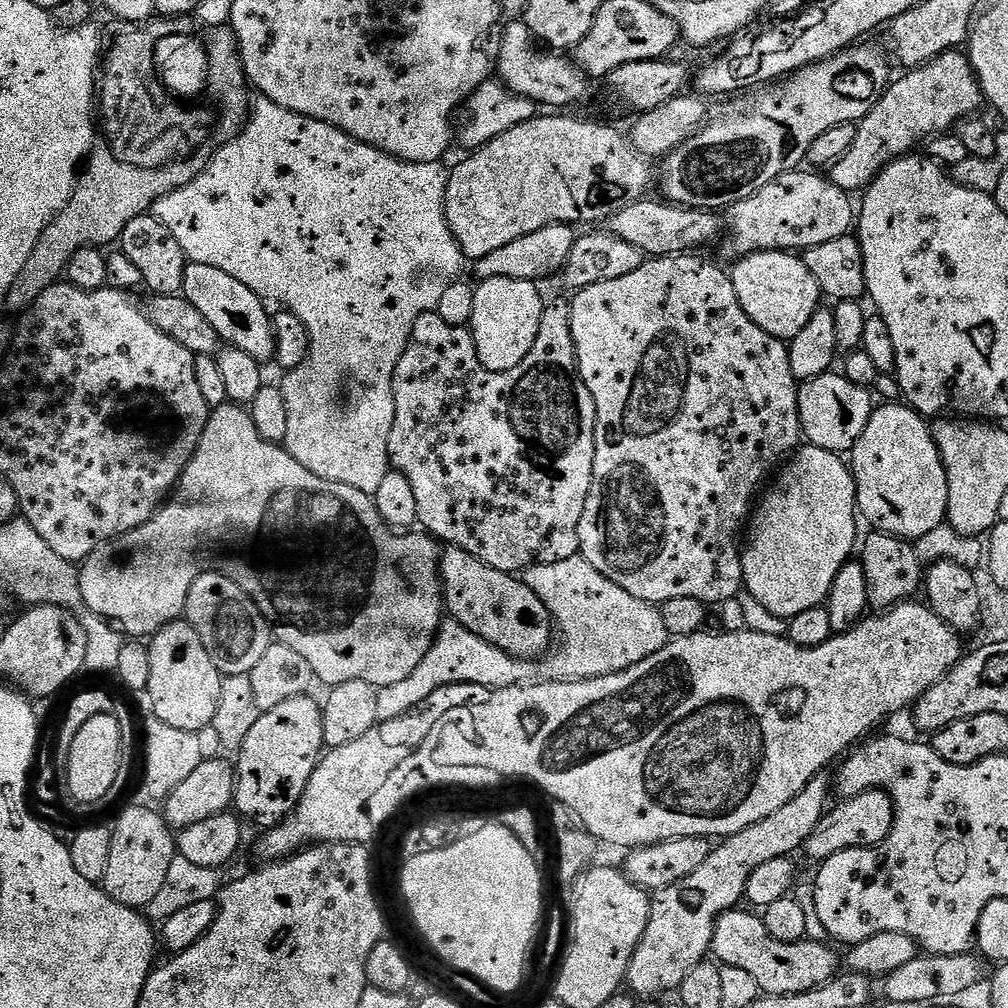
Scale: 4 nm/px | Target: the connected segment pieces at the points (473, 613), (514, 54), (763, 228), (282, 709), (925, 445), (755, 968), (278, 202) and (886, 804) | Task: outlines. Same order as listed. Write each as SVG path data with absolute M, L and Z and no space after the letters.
M451 546L443 549L438 560L438 571L442 585L442 600L452 611L452 616L468 632L473 632L473 637L479 638L483 643L499 648L505 656L514 656L521 660L540 658L549 651L548 639L553 639L554 628L544 603L524 585L523 579L517 578L513 573L494 570L486 566L478 558L466 554L466 550Z
M512 18L512 20L503 25L502 31L498 36L498 44L500 40L500 53L497 51L494 56L494 68L498 73L500 83L504 84L514 94L530 98L538 106L549 104L549 109L552 110L568 110L571 104L576 104L579 100L584 100L588 96L588 84L590 84L589 77L585 76L571 59L568 60L567 55L564 54L549 54L547 51L541 50L539 47L532 48L533 41L525 35L526 29L519 19Z
M804 171L784 172L750 198L727 209L728 248L733 257L750 256L753 252L807 250L853 231L854 204L848 201L849 193L834 186L827 175Z
M305 694L298 698L290 698L290 702L282 702L282 706L274 706L274 710L261 712L258 722L250 726L250 734L238 745L240 757L234 763L234 787L232 798L234 808L245 821L257 824L260 830L274 828L283 822L285 816L292 815L296 810L296 803L316 769L318 757L324 748L324 735L322 734L322 708L319 703L311 700L311 695Z
M903 402L873 407L866 430L862 430L850 453L859 515L863 519L865 516L875 531L909 542L945 523L948 514L948 475L928 424L925 417Z
M740 911L723 912L716 919L710 952L721 965L729 964L738 966L738 970L746 970L746 974L750 974L750 978L758 982L761 993L769 996L802 994L806 990L822 986L837 975L836 956L826 945L815 944L812 938L805 938L793 944L778 942L768 936L764 921L759 915L751 911Z
M257 95L251 101L250 111L248 113L248 122L244 125L236 137L233 138L229 144L224 144L221 148L216 149L211 160L208 161L199 174L192 179L189 184L182 186L178 190L174 190L170 194L166 194L162 199L157 200L154 205L154 215L157 220L160 220L162 226L166 226L166 230L170 232L174 238L174 242L178 244L184 251L185 257L191 263L201 264L202 266L214 266L214 270L222 270L226 274L230 274L230 278L238 278L238 282L242 282L242 286L248 286L250 290L254 290L254 294L260 297L265 302L280 304L276 306L283 306L287 311L292 312L300 319L300 324L308 331L308 357L303 360L297 368L291 369L287 373L288 376L284 380L284 384L279 385L280 393L284 396L286 404L286 438L284 439L283 447L288 449L288 453L294 457L302 466L306 466L306 470L310 470L310 474L314 474L323 480L329 480L335 484L345 484L354 490L358 490L362 494L370 497L375 497L378 486L382 486L382 478L386 478L386 474L390 470L388 462L388 439L390 438L390 430L394 426L394 394L392 393L392 379L394 378L394 370L398 366L398 358L402 358L402 354L408 345L410 334L414 330L414 322L418 320L423 312L434 312L438 306L439 299L442 298L442 293L445 292L446 286L457 283L461 279L460 271L466 265L466 257L464 251L458 246L458 242L452 236L452 231L448 225L448 219L444 213L444 199L446 198L446 190L448 189L448 177L450 175L449 169L443 163L437 162L435 164L415 164L409 160L400 160L396 156L386 154L382 150L378 150L369 144L358 142L354 137L347 136L347 134L340 128L330 126L326 122L318 122L309 116L302 114L294 114L294 110L286 110L282 106L278 106L270 98Z
M878 788L857 791L847 797L836 809L825 811L824 817L814 826L814 830L802 847L803 854L815 862L829 860L847 848L875 848L890 834L892 819L895 809L888 793L881 792Z

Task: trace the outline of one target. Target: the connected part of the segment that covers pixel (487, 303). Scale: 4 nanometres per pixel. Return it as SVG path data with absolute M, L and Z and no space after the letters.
M490 278L479 281L475 285L474 314L470 331L474 338L478 358L486 370L491 372L514 370L514 366L518 366L518 362L522 362L522 358L526 358L526 354L530 354L530 350L538 338L542 314L546 307L546 300L540 297L540 292L536 288L539 287L533 281L519 280L518 278Z

